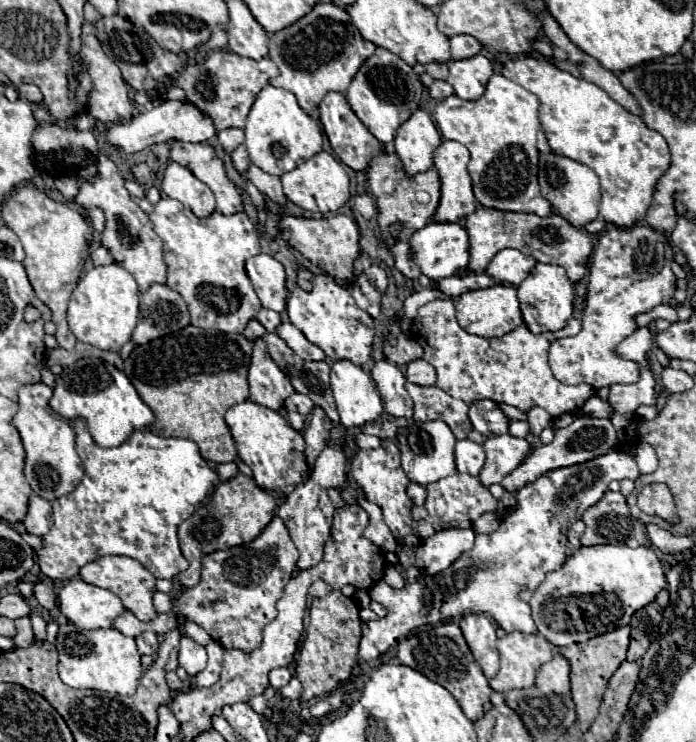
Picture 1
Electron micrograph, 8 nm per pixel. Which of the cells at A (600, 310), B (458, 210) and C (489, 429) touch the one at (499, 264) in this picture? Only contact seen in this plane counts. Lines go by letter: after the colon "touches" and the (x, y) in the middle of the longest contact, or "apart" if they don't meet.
A: apart
B: apart
C: apart

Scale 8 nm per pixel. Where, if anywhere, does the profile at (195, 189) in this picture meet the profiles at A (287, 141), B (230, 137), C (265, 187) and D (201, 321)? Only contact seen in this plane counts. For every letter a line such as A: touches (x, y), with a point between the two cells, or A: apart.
A: apart
B: apart
C: apart
D: touches (186, 207)

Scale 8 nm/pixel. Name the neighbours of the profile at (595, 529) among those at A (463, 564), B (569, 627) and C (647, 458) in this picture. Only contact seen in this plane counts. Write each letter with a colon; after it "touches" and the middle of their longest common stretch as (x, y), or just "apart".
A: touches (593, 504)
B: touches (615, 544)
C: apart

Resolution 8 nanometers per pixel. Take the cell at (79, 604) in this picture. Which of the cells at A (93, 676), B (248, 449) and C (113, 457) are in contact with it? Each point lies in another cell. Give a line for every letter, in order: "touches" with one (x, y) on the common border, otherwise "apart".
A: touches (85, 628)
B: apart
C: touches (70, 579)

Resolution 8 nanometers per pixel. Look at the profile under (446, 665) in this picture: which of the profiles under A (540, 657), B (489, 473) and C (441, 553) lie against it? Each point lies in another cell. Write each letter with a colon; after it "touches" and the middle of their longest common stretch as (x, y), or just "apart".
A: touches (490, 685)
B: apart
C: apart

